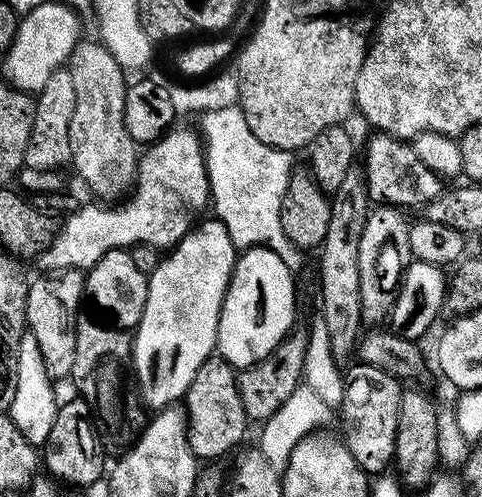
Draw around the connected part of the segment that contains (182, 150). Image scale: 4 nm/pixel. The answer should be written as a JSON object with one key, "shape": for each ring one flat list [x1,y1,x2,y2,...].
{"shape":[[178,127,170,130,160,140,148,145,144,149,137,166,137,179,131,195,124,202,114,203,112,206,102,206,92,202,86,208,73,212,60,225,53,245,39,257,39,264,45,270,64,270,75,268,88,270,103,258,111,248,130,249,134,244,149,244,158,250,172,249,188,233,189,229,198,223,201,211,210,203,209,178,205,170,205,154,202,137,196,131]]}

